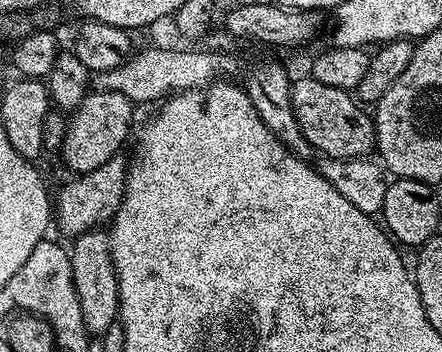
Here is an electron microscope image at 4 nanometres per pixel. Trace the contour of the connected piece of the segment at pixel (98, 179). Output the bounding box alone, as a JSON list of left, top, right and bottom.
[54,155,129,239]

